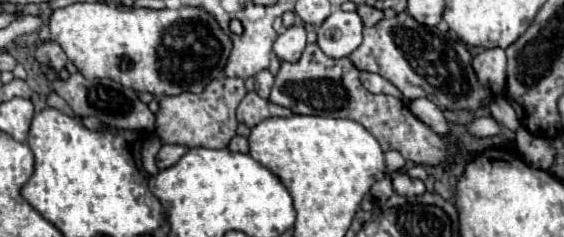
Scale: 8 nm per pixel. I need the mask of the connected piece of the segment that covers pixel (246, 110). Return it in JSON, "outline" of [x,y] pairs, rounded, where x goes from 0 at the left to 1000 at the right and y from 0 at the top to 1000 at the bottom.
{"outline":[[[438,388],[438,405],[427,422],[427,439],[420,456],[420,506],[438,523],[441,540],[456,532],[470,498],[505,489],[505,481],[509,481],[505,456],[484,439],[480,422],[466,422],[456,388]]]}

